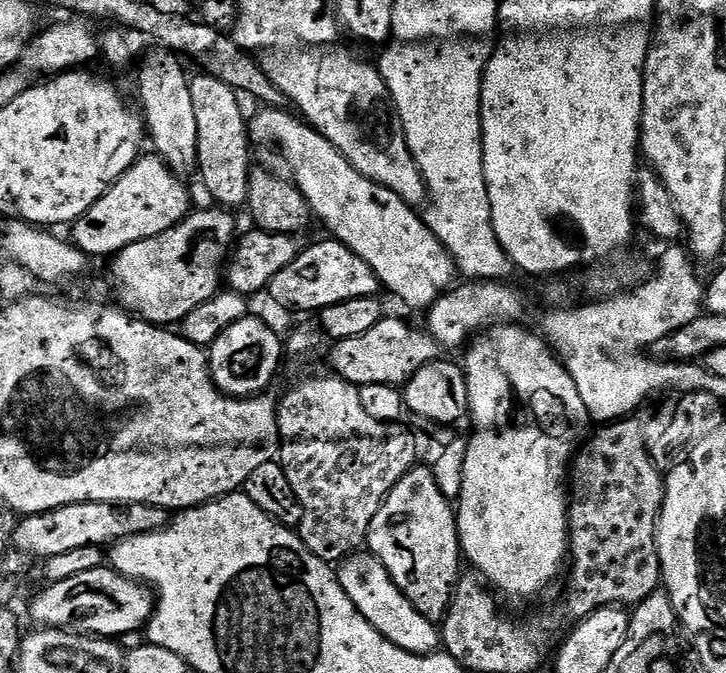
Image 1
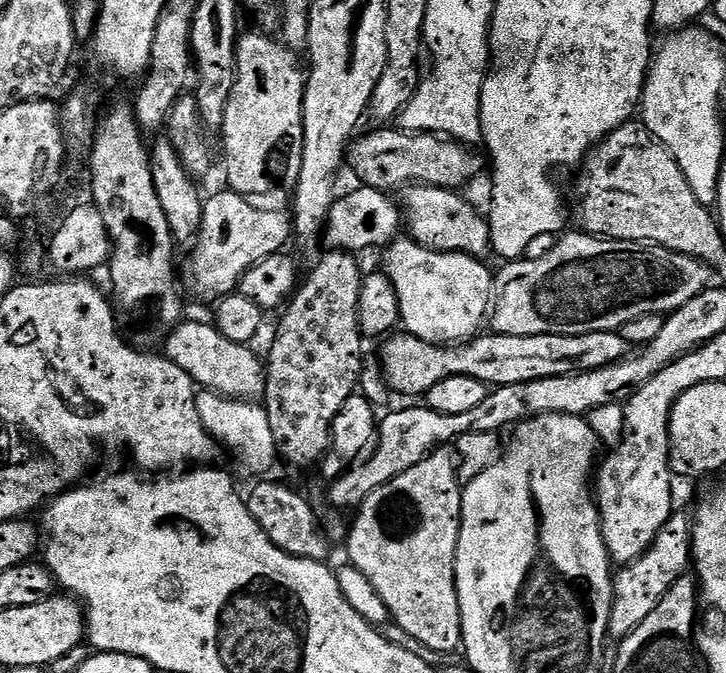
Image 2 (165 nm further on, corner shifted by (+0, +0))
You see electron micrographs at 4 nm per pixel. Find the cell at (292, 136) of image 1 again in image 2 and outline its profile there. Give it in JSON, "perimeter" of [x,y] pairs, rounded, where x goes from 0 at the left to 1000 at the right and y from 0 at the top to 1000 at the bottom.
{"perimeter":[[[566,354],[541,357],[528,380],[528,403],[551,435],[554,481],[555,486],[562,486],[558,489],[566,498],[591,505],[595,511],[621,511],[624,514],[663,498],[665,487],[661,486],[665,484],[671,470],[674,474],[675,459],[680,452],[680,404],[667,394],[665,385],[643,380],[635,374],[605,374],[584,368],[574,357]]]}

